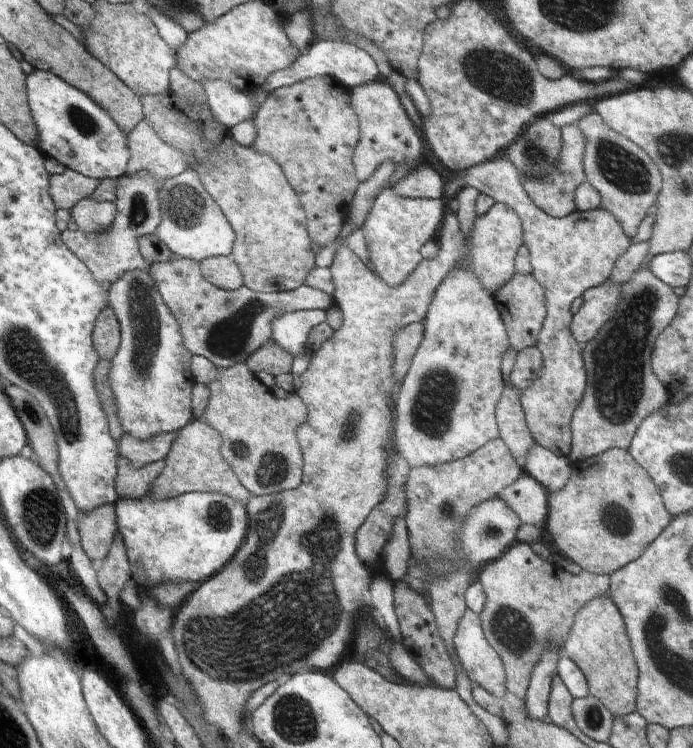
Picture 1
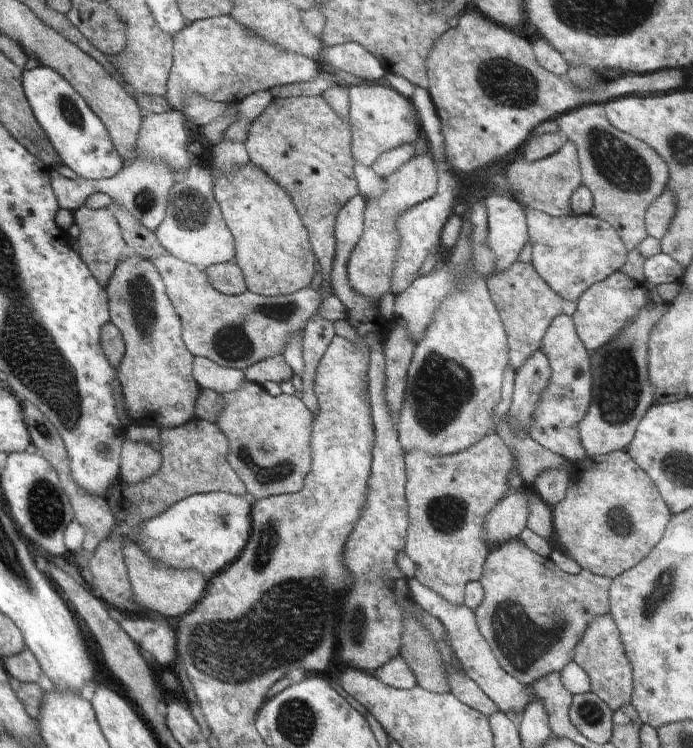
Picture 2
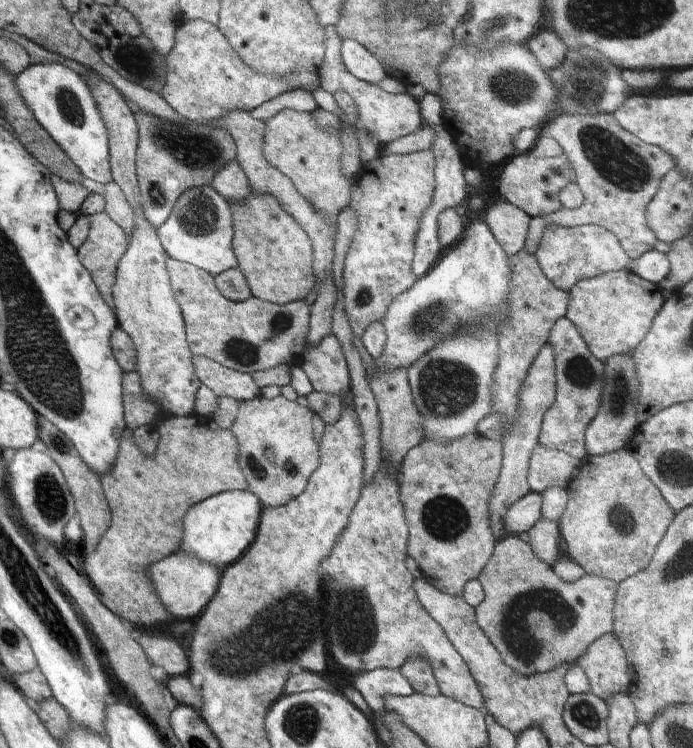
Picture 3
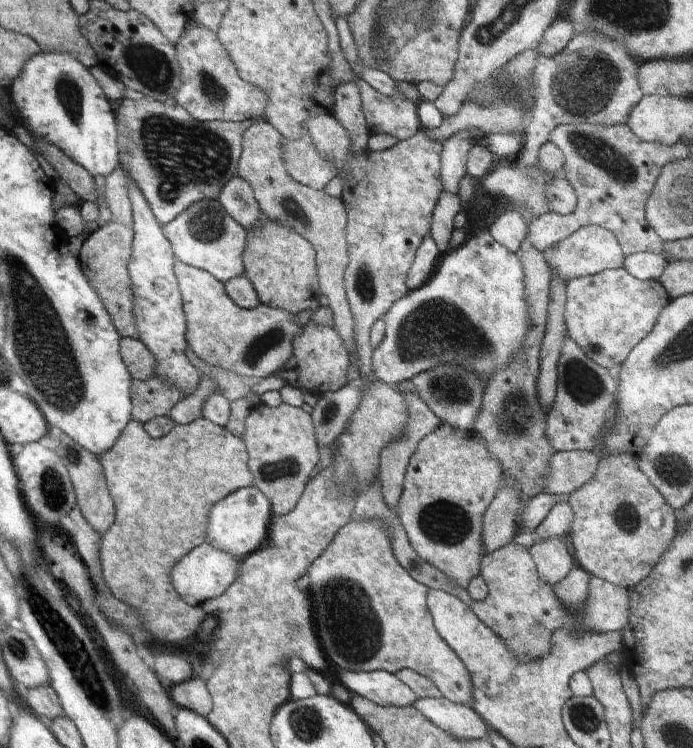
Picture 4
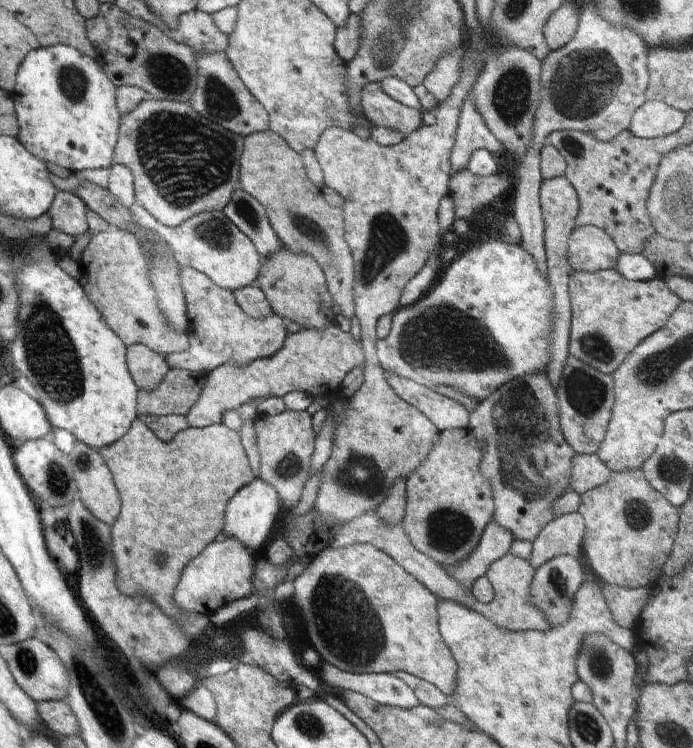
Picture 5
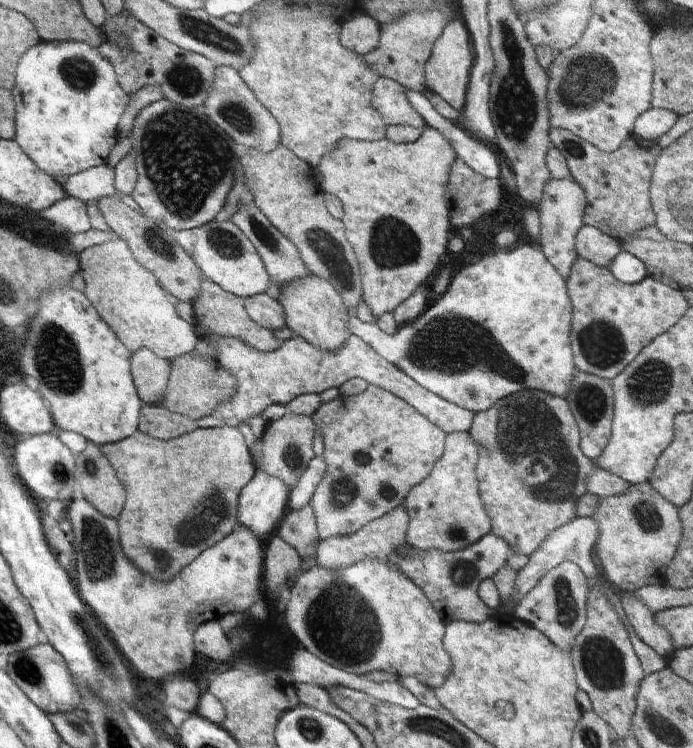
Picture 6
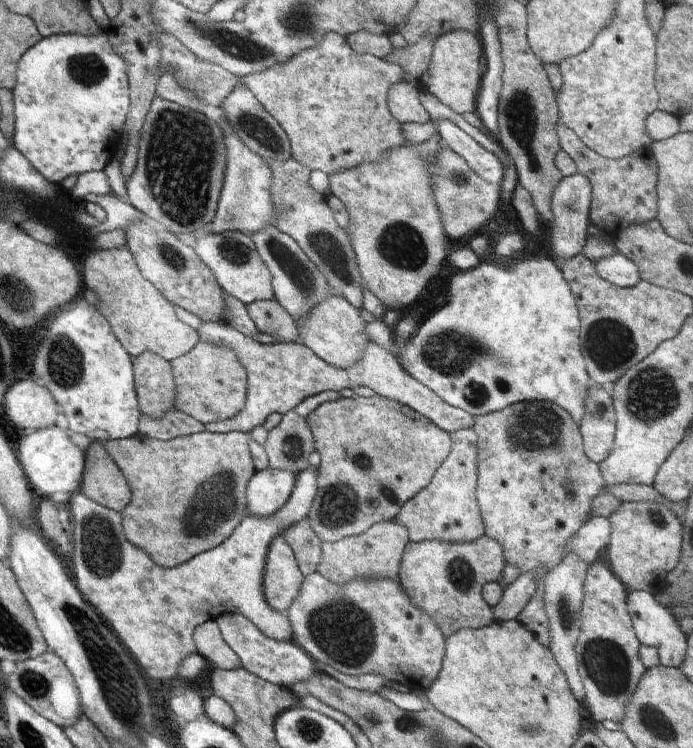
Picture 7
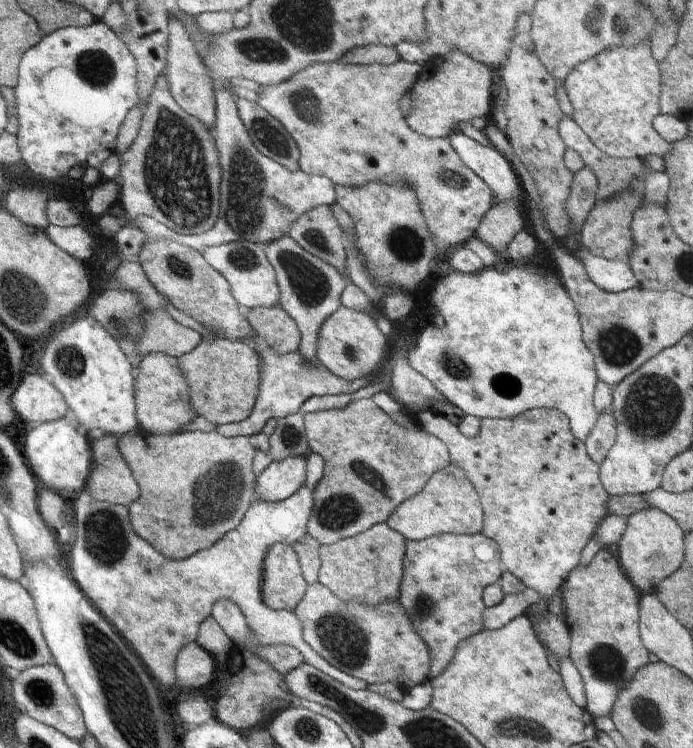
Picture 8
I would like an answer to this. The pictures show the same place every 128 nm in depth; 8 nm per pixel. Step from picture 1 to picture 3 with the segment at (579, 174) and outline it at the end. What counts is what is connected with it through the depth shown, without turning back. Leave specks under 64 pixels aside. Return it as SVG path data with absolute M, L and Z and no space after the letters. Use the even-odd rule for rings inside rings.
M520 153L514 155L512 160L499 170L499 181L499 192L504 201L508 201L510 204L516 206L516 208L522 209L528 216L541 217L542 215L547 215L563 208L559 199L559 192L567 184L575 182L575 174L570 161L564 154L557 157L539 159L533 157L530 153Z

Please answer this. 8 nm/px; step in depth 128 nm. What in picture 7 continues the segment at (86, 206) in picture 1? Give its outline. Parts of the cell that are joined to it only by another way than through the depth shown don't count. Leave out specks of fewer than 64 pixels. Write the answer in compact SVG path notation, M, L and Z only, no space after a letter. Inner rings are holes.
M127 247L100 249L90 254L84 260L82 278L85 288L99 294L98 312L108 320L112 332L130 356L150 351L171 361L188 354L201 339L197 330L176 316L175 305L142 276Z

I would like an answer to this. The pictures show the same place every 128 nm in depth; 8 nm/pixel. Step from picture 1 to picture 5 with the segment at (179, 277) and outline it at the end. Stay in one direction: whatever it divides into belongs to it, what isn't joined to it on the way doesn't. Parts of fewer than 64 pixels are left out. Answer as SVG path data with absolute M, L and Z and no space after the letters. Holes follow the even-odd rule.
M180 265L180 284L187 306L189 347L165 357L171 369L188 369L209 373L224 363L243 365L256 359L265 359L278 352L288 336L287 321L276 313L258 320L250 318L238 306L232 291L220 288L204 273Z

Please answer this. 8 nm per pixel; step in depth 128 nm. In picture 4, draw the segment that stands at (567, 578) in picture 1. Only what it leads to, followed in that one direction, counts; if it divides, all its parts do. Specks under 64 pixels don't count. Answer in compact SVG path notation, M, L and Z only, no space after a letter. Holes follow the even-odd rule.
M377 477L377 482L370 489L364 493L358 493L351 520L379 521L387 532L394 556L400 566L405 568L406 572L414 577L414 580L426 585L429 589L444 591L464 601L472 609L472 612L508 645L510 652L519 661L527 663L546 656L551 647L552 633L558 628L569 628L573 633L580 629L608 632L621 631L629 623L631 606L627 588L591 575L589 599L586 601L585 607L578 613L570 613L557 599L554 587L541 579L529 550L514 542L491 553L486 553L481 558L479 575L487 584L488 594L484 600L475 601L467 589L459 588L455 580L447 577L441 570L418 556L409 543L399 516L396 511L387 507L379 488L380 481Z

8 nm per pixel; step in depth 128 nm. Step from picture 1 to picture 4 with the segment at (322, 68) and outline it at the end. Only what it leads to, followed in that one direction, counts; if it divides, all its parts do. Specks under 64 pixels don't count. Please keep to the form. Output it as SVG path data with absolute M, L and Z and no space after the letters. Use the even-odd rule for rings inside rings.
M336 17L334 18L334 22L336 23L339 32L342 52L354 74L362 80L365 80L374 90L377 90L386 96L406 99L403 97L403 94L398 91L398 87L396 87L397 81L388 73L367 67L359 60L355 40L353 39L353 34L350 32L347 23L347 17Z

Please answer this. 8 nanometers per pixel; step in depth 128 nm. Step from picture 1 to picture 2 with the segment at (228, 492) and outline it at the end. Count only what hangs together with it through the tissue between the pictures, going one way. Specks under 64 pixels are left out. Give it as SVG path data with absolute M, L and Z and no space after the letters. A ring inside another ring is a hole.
M196 416L187 423L177 427L160 427L159 452L161 454L161 465L159 469L152 473L144 480L138 481L137 484L130 484L122 481L120 476L116 481L108 487L104 497L110 505L112 514L115 518L115 525L110 531L105 541L102 541L97 549L89 555L88 572L90 576L86 576L86 580L91 586L96 588L96 594L101 595L101 598L108 606L114 607L124 614L124 612L137 612L144 614L144 610L135 601L133 588L129 581L127 566L123 557L123 548L125 539L130 539L133 543L139 535L141 523L150 520L163 512L166 512L173 504L185 499L186 497L197 495L198 493L213 493L213 492L234 492L240 496L246 496L246 500L253 504L255 498L246 492L246 486L242 484L242 480L238 478L238 473L230 466L227 460L227 452L229 451L229 442L224 436L224 433L218 428L216 423L199 419Z

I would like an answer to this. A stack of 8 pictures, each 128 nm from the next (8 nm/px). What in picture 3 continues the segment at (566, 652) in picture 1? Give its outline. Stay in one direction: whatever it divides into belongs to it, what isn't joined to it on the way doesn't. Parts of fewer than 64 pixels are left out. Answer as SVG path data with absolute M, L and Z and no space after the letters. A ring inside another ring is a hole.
M613 632L597 638L575 663L589 678L590 692L602 700L627 692L629 671L625 650Z

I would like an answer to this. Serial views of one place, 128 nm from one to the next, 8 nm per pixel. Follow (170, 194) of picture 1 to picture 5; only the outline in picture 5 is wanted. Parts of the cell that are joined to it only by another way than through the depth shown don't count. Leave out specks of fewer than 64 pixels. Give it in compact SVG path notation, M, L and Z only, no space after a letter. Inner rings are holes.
M133 202L129 209L132 210L134 224L140 228L156 232L165 240L180 264L204 273L220 288L234 292L244 287L256 285L258 275L261 274L263 258L258 254L250 238L240 232L236 225L228 220L223 211L203 212L177 227L167 227L159 223L137 202Z

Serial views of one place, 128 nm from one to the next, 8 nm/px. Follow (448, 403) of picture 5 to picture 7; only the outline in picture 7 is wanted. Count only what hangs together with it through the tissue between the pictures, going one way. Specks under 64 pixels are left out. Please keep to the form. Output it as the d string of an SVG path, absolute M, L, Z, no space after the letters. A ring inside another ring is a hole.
M175 306L175 313L184 324L197 330L202 340L232 348L247 374L248 386L244 408L231 419L217 423L206 423L205 430L211 433L240 431L250 434L254 428L262 426L266 417L274 412L284 414L295 410L308 397L328 391L340 391L342 388L351 389L354 386L367 386L378 395L395 400L419 412L420 415L430 419L430 422L447 433L474 426L475 416L446 404L430 388L408 374L387 348L376 343L367 344L365 355L353 367L341 369L316 356L304 344L279 343L278 341L262 344L230 326L202 323L195 314L186 312L179 306Z

